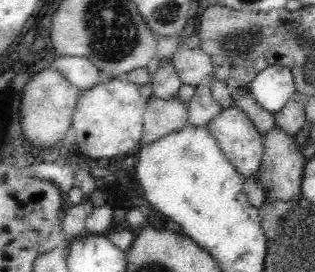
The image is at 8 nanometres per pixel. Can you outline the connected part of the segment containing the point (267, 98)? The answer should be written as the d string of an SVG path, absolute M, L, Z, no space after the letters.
M280 63L261 70L248 87L250 97L272 115L282 110L290 99L297 97L292 71Z

